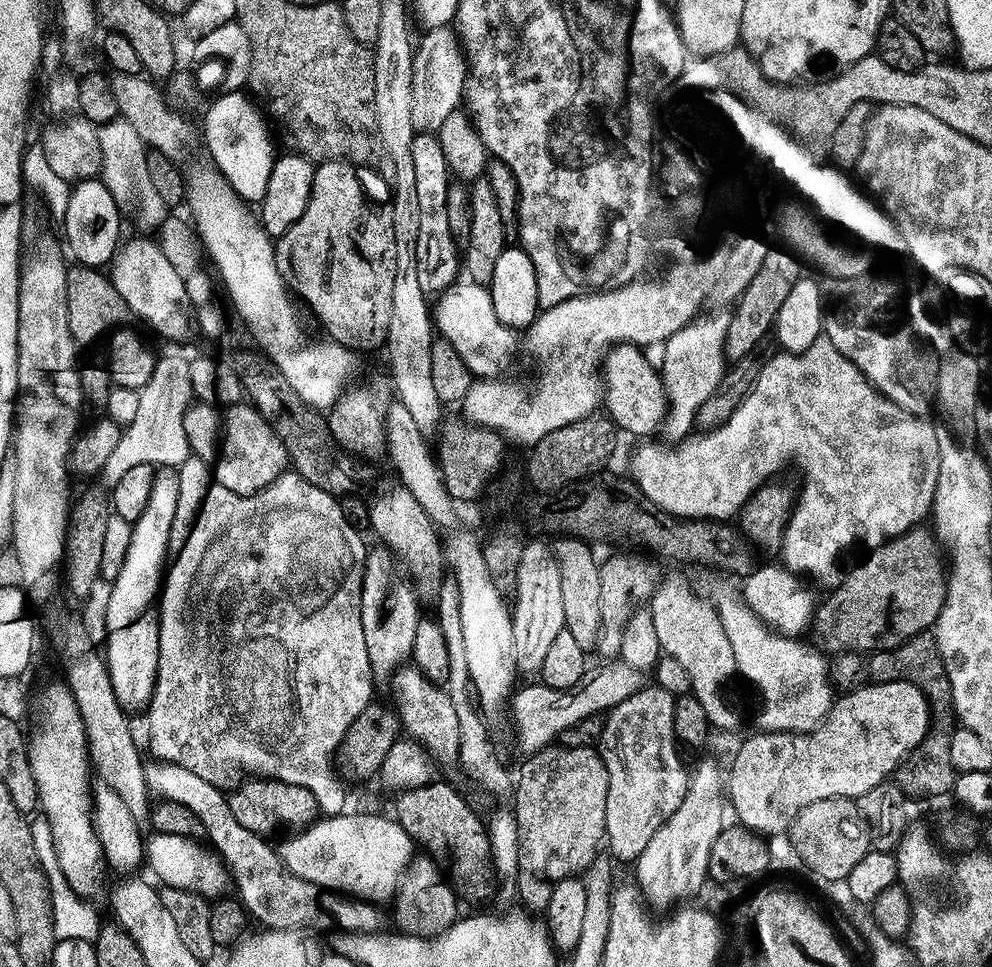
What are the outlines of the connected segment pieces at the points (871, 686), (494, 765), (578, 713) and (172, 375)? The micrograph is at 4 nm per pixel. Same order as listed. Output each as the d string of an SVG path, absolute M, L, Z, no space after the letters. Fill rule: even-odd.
M869 682L865 688L845 692L833 703L828 717L812 732L757 731L757 736L744 740L736 757L732 760L732 769L726 772L726 800L736 811L741 825L752 832L758 832L765 838L773 838L779 832L787 833L794 818L806 806L822 802L822 798L858 798L866 790L885 783L895 773L898 765L916 749L918 742L926 738L932 716L928 712L928 700L910 682Z
M454 574L445 575L440 581L439 594L436 597L438 613L436 619L446 640L446 648L450 655L450 671L444 683L447 693L450 694L450 702L457 712L459 726L459 765L472 769L470 774L473 780L484 789L500 794L511 791L511 773L500 764L492 748L492 742L488 736L488 730L483 720L485 717L479 712L474 703L469 678L469 666L466 657L466 642L463 641L461 599L459 597L458 580ZM472 699L472 700L471 700Z
M621 658L604 662L604 665L585 671L580 683L573 689L556 690L539 682L533 682L515 693L510 700L512 716L520 731L520 748L525 755L532 755L549 747L566 729L584 721L587 717L607 713L619 702L644 686L643 673L627 664Z
M176 350L157 357L154 373L150 376L149 382L146 382L146 386L140 389L137 413L132 422L125 427L100 474L105 487L117 485L126 473L137 471L140 466L154 464L156 468L178 468L191 456L184 424L186 410L194 400L190 364L191 359Z

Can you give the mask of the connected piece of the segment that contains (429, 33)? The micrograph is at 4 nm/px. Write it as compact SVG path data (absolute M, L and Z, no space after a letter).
M448 25L446 27L434 27L427 29L424 33L424 36L419 44L417 43L417 46L415 47L414 51L414 58L413 58L413 100L414 103L412 104L412 124L415 128L415 131L419 132L430 132L435 133L438 132L444 124L449 123L449 120L453 117L451 116L452 112L455 110L458 102L461 103L461 100L463 99L464 94L464 87L467 84L467 57L465 56L465 53L463 51L463 47L460 43L459 35L457 34L457 31L451 26Z

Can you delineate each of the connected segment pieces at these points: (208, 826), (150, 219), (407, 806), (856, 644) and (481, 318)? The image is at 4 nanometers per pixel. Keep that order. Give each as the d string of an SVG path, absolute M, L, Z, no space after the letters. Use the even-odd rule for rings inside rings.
M155 758L144 765L144 781L155 799L178 802L199 818L207 841L210 840L211 847L227 866L234 888L236 884L237 897L249 915L261 923L259 925L270 928L305 927L326 912L346 932L375 933L379 929L382 914L375 903L322 889L308 879L298 878L285 866L279 851L273 845L271 847L269 841L235 821L223 789L203 781L198 774L191 773L185 767Z
M117 118L100 128L99 145L102 149L100 178L110 190L116 205L122 212L132 214L137 228L144 231L141 233L150 234L157 231L168 216L168 207L150 181L146 158L148 150L138 132L128 121Z
M436 778L431 784L403 789L397 796L400 797L396 800L394 818L408 837L417 845L424 844L427 855L441 865L447 866L452 860L450 880L461 893L464 891L472 900L486 899L492 892L492 884L488 881L489 838L485 823L480 822L475 810L460 797L459 790Z
M917 526L887 540L858 563L813 613L817 643L825 653L870 654L894 648L935 625L945 605L948 580L943 551L929 527Z
M460 280L445 288L437 300L439 302L432 312L437 333L454 346L458 356L466 362L467 368L475 377L499 377L518 344L519 335L515 329L498 322L491 291L483 284Z

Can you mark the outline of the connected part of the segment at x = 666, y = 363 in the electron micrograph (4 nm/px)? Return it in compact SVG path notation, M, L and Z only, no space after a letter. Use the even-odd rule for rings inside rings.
M713 311L710 316L693 319L684 323L669 340L664 341L664 357L658 360L658 371L663 378L666 390L668 412L664 416L662 436L668 440L683 441L691 430L700 408L711 398L720 383L724 380L724 343L726 330L730 326L730 315L727 311Z

